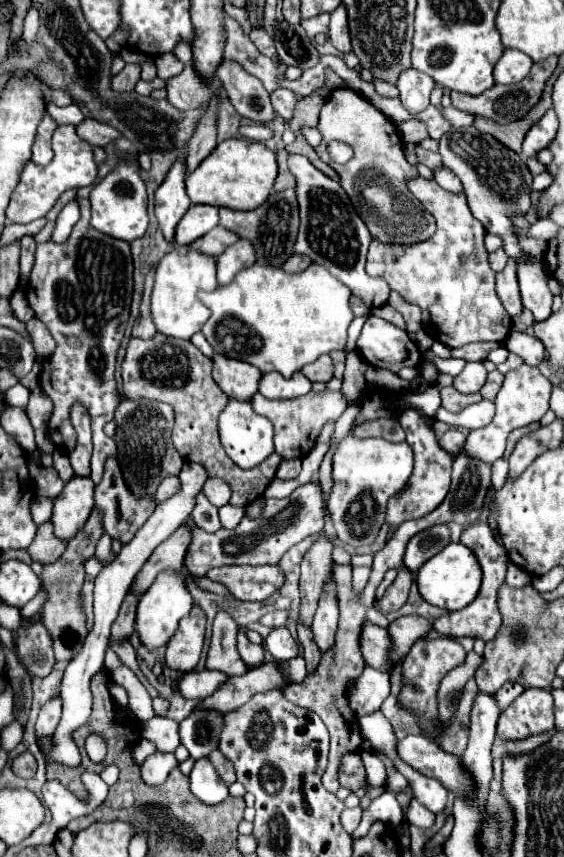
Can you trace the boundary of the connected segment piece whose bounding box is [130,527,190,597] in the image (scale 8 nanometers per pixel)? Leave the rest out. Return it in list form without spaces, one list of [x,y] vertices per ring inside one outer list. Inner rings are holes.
[[[178,527],[174,535],[170,535],[166,541],[162,541],[150,559],[144,563],[144,567],[138,571],[134,577],[134,583],[130,587],[130,593],[140,597],[148,591],[148,587],[154,583],[156,575],[166,569],[180,571],[182,569],[182,559],[186,555],[186,547],[190,543],[190,533],[184,527]]]

